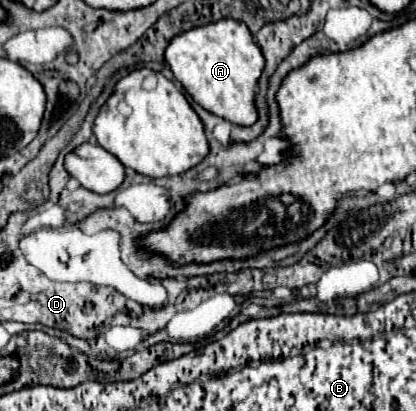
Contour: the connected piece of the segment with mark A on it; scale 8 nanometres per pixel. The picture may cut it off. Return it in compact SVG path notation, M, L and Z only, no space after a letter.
M219 19L179 33L165 49L165 63L171 67L179 85L203 109L235 125L255 123L257 111L253 99L265 59L261 59L261 49L253 43L253 35L245 23L235 19Z

